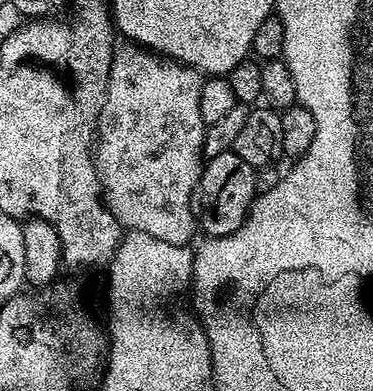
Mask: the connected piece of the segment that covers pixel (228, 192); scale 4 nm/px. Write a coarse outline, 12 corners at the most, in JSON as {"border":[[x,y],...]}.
{"border":[[232,151],[206,160],[191,199],[209,237],[239,231],[259,196]]}

